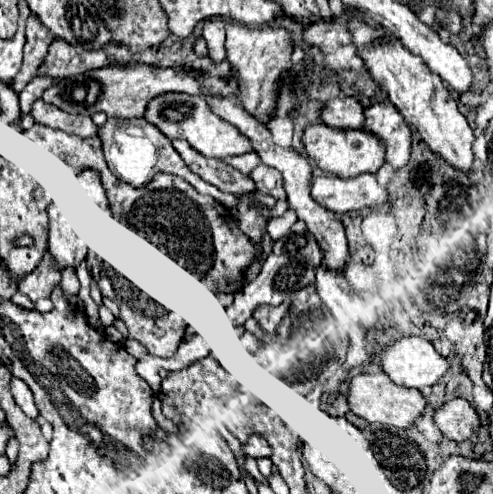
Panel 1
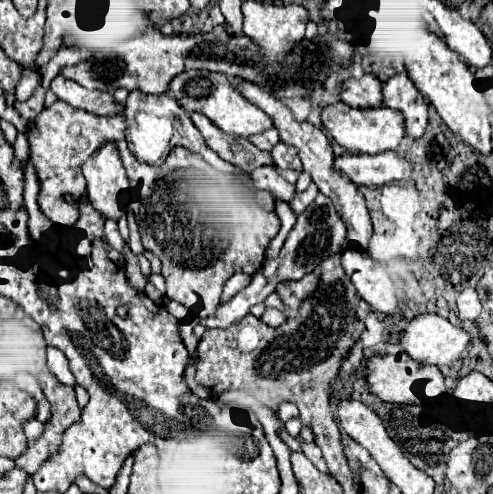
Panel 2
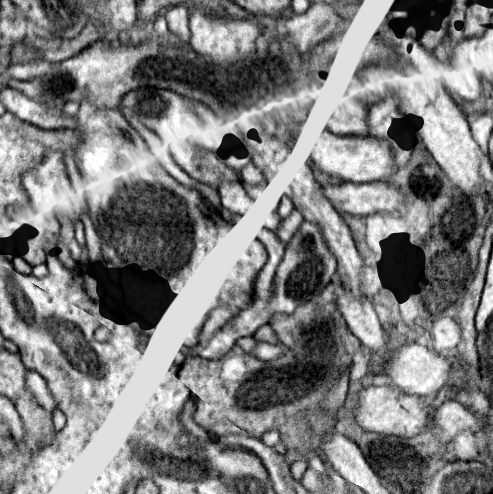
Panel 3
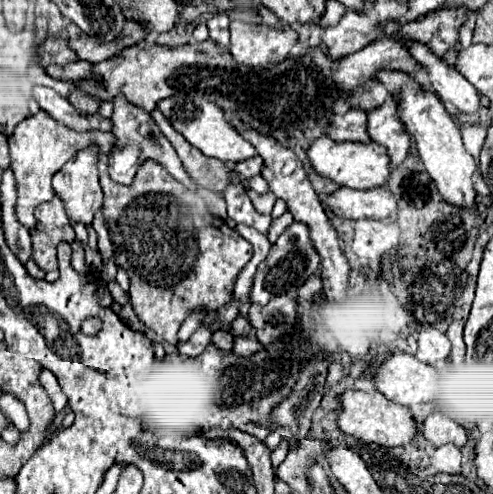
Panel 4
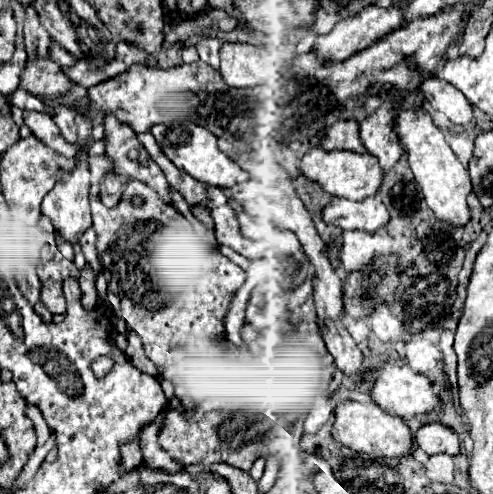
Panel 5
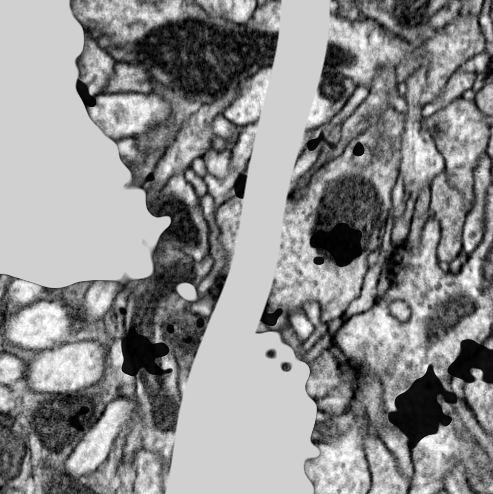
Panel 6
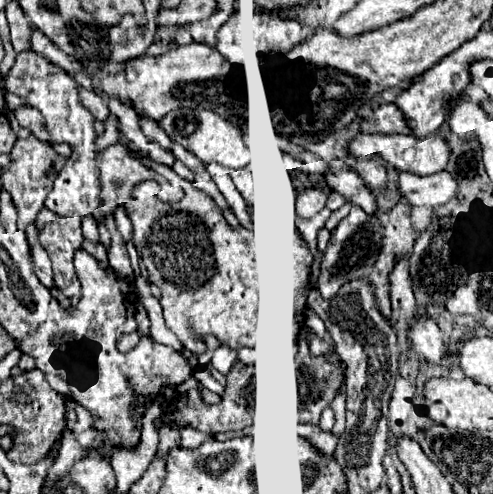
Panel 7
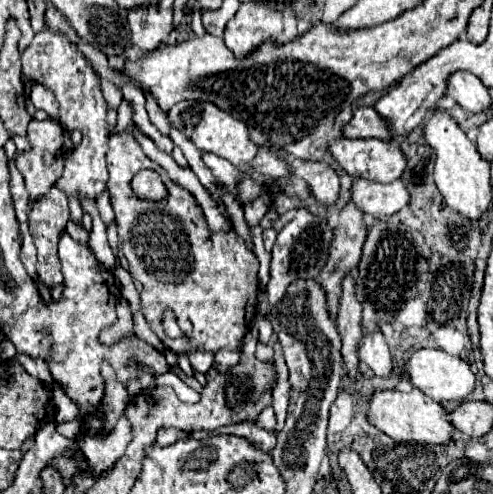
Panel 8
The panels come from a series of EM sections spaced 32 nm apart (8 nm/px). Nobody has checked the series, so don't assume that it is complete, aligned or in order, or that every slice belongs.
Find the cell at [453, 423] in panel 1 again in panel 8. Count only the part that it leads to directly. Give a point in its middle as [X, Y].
[473, 418]

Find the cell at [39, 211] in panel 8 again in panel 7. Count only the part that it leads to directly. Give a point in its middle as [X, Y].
[63, 235]

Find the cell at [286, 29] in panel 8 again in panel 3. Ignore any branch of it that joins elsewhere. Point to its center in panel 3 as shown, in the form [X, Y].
[223, 40]

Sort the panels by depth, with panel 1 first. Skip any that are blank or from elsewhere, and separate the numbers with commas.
1, 2, 3, 4, 5, 6, 7, 8

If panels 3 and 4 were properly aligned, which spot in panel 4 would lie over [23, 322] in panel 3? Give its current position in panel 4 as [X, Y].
[11, 312]

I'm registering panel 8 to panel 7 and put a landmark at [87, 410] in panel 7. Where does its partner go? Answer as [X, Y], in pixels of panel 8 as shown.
[66, 400]

